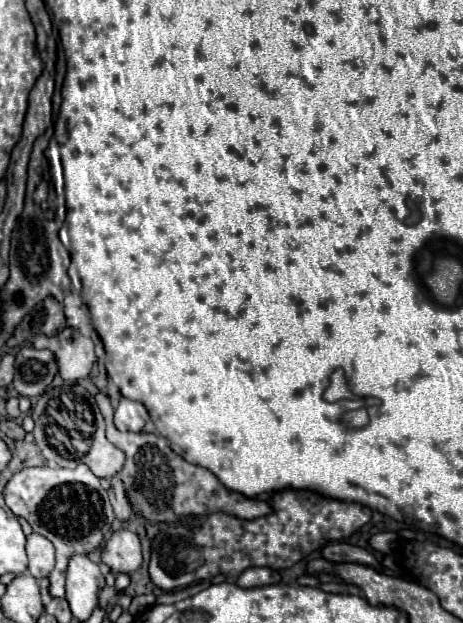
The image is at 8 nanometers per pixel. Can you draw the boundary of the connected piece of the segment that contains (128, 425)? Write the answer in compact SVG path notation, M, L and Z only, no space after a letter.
M121 399L119 407L115 409L115 427L119 431L139 433L149 419L145 406L131 399Z

